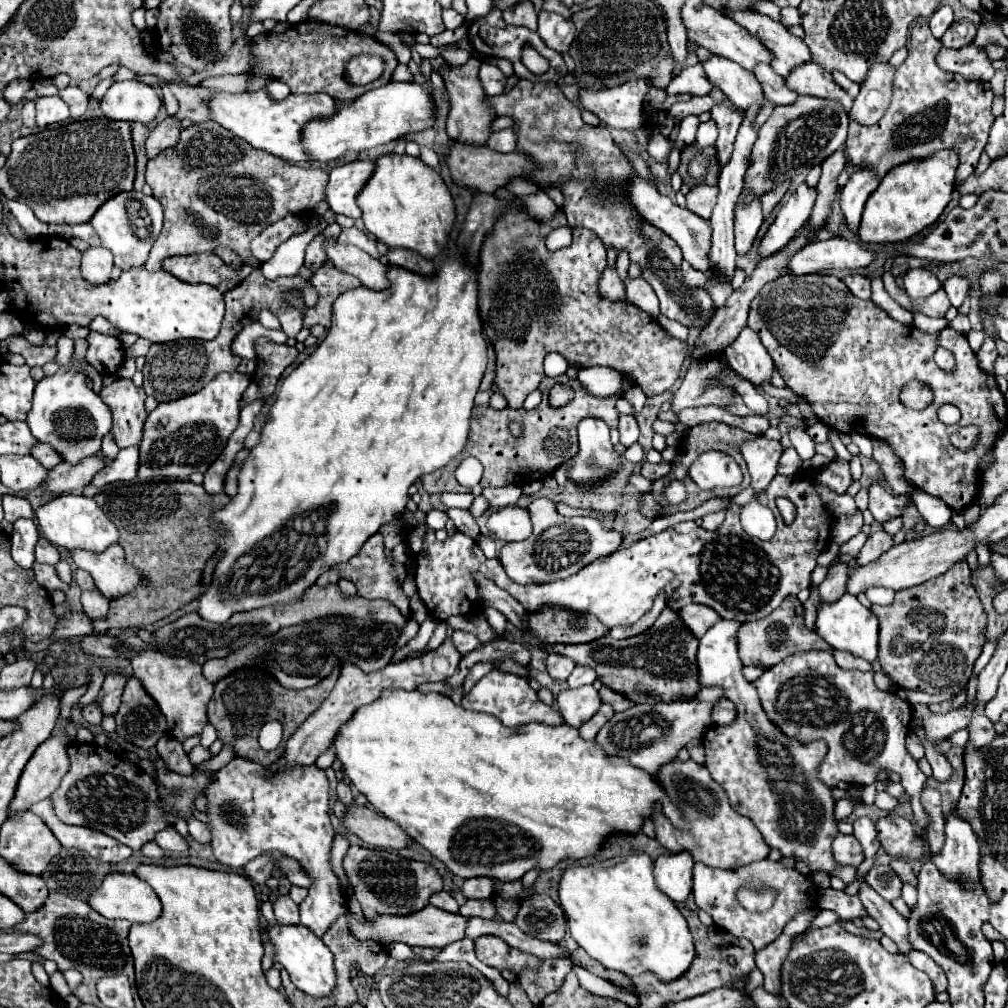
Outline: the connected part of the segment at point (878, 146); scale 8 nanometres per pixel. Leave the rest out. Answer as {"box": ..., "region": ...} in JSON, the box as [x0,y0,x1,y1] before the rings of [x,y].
{"box":[846,24,994,184],"region":[[[914,24],[908,58],[894,74],[894,96],[888,112],[872,126],[850,120],[846,156],[856,168],[874,170],[878,178],[884,178],[894,166],[910,160],[924,160],[938,150],[950,148],[960,160],[956,184],[964,182],[974,172],[988,140],[990,124],[994,122],[994,92],[988,82],[970,82],[960,74],[940,70],[934,60],[940,48],[942,44],[932,36],[928,24]]]}

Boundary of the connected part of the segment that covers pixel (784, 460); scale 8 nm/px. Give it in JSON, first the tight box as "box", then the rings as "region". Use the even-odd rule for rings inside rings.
{"box":[778,448,802,476],"region":[[[786,448],[778,462],[778,474],[794,476],[794,472],[800,472],[800,468],[802,468],[802,458],[798,456],[798,452],[794,448]]]}

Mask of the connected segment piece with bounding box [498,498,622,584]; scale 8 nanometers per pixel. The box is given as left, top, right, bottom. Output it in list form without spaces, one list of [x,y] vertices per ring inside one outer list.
[[[536,498],[528,506],[534,532],[522,542],[506,542],[500,550],[498,560],[502,562],[506,574],[516,584],[542,584],[550,580],[564,580],[574,572],[582,570],[590,560],[606,556],[622,542],[622,534],[614,530],[604,530],[598,520],[588,516],[562,516],[556,510],[556,502],[550,498]]]

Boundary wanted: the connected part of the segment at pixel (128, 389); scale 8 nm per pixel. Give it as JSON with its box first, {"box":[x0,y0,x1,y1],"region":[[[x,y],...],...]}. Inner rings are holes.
{"box":[100,378,148,448],"region":[[[116,378],[110,386],[102,386],[100,398],[112,410],[112,434],[120,448],[138,446],[142,440],[142,426],[148,416],[144,410],[146,392],[134,386],[128,378]]]}

